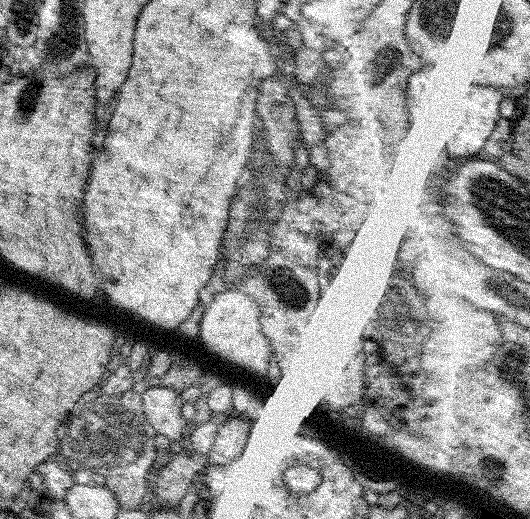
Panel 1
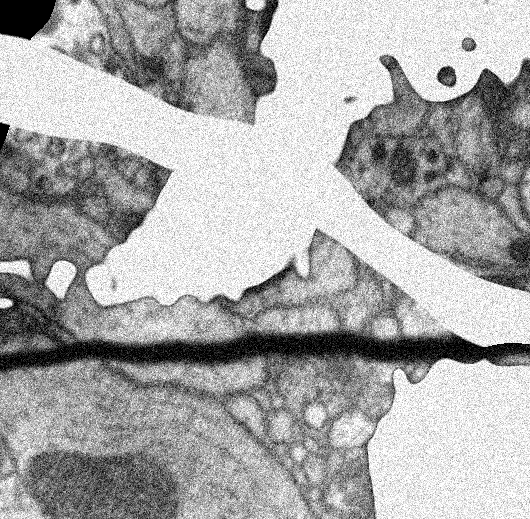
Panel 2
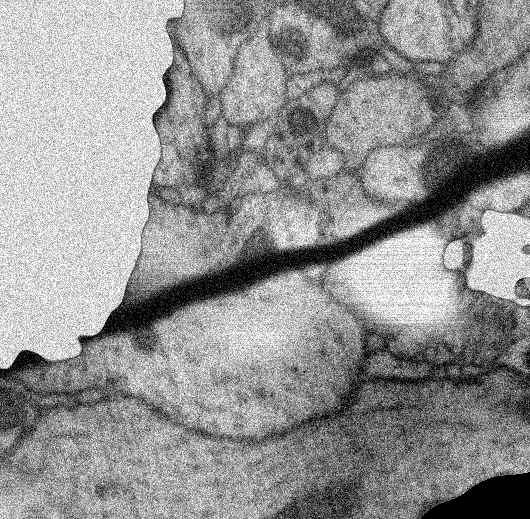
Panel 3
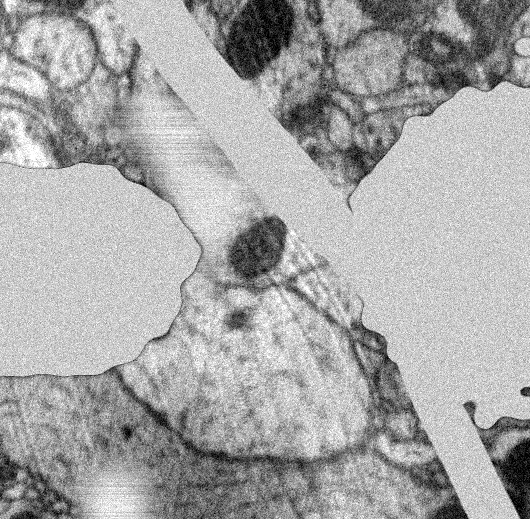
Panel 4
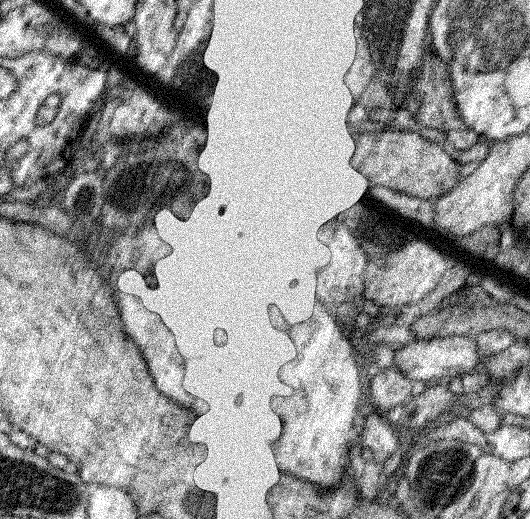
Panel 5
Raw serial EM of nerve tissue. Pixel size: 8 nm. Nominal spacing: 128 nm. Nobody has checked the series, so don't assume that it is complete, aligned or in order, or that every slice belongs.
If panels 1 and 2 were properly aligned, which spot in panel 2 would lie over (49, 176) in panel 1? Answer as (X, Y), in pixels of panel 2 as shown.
(96, 373)

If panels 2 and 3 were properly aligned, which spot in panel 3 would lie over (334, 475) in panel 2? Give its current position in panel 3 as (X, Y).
(462, 335)

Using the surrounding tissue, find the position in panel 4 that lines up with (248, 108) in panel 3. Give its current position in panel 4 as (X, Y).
(360, 85)

